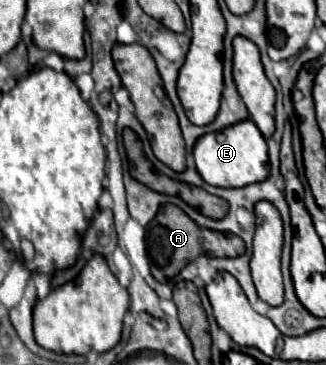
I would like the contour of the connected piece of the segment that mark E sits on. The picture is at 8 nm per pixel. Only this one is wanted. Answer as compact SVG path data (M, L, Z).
M251 119L235 123L219 133L203 135L195 143L193 155L195 155L197 171L203 177L203 181L209 185L215 185L215 187L239 189L241 185L253 185L257 181L265 181L265 177L269 177L267 143Z

